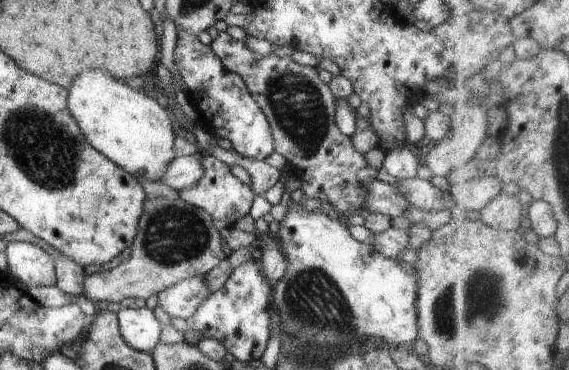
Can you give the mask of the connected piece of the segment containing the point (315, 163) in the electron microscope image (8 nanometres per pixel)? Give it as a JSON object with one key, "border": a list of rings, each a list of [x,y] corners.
{"border":[[[220,32],[209,46],[228,71],[239,75],[244,80],[248,91],[262,108],[271,127],[274,152],[284,157],[292,171],[297,172],[301,177],[302,185],[299,188],[303,194],[308,199],[320,199],[321,202],[330,203],[340,214],[346,211],[365,213],[367,188],[374,180],[378,180],[379,170],[372,168],[366,158],[354,149],[351,139],[338,129],[334,121],[336,97],[332,90],[320,80],[318,76],[320,69],[300,65],[288,56],[279,57],[274,54],[263,56],[252,53],[247,49],[245,41],[237,41],[227,32]]]}

